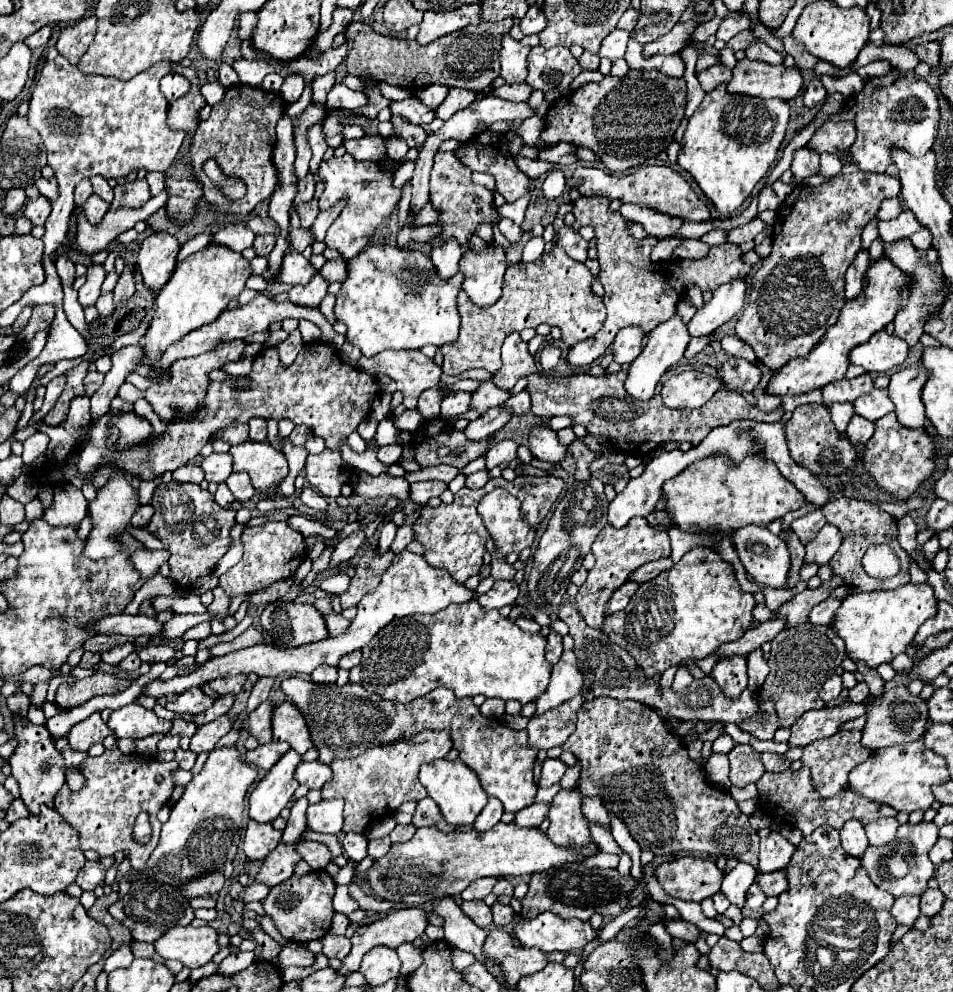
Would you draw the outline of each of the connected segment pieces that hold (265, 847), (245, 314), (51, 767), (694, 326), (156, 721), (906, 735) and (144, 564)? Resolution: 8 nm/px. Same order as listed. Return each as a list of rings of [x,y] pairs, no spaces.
[[[248,821],[246,835],[244,835],[244,853],[248,859],[264,859],[278,843],[282,831],[276,831],[270,823],[256,823]]]
[[[258,295],[256,299],[252,299],[248,305],[244,307],[236,307],[236,309],[226,309],[218,315],[218,319],[210,325],[202,325],[200,329],[194,329],[192,333],[188,333],[184,337],[184,341],[180,345],[172,345],[172,349],[168,349],[168,353],[164,353],[164,361],[160,361],[160,365],[172,365],[176,359],[182,359],[182,357],[194,357],[194,355],[200,355],[200,353],[206,353],[208,349],[214,349],[220,341],[230,341],[230,339],[246,339],[250,337],[252,333],[258,333],[258,331],[264,331],[268,329],[268,325],[272,321],[284,321],[288,317],[294,317],[294,319],[308,319],[312,323],[316,323],[322,331],[322,341],[334,349],[340,349],[344,343],[346,343],[346,337],[344,335],[338,335],[332,325],[324,319],[324,315],[318,311],[318,309],[304,309],[300,305],[292,305],[290,301],[284,301],[284,303],[276,303],[274,299],[268,299],[266,295]]]
[[[14,713],[14,739],[18,741],[12,757],[10,757],[10,767],[12,767],[12,777],[20,783],[20,797],[26,803],[30,813],[38,813],[40,805],[52,807],[52,801],[60,787],[66,783],[64,773],[66,765],[62,759],[62,753],[56,749],[54,737],[48,733],[46,725],[34,725],[34,723],[24,723],[18,713]]]
[[[746,277],[732,279],[726,285],[720,285],[710,303],[706,303],[688,323],[688,331],[692,337],[714,333],[720,325],[730,321],[736,313],[742,311],[746,299]]]
[[[132,703],[126,707],[120,707],[112,711],[108,719],[108,727],[118,737],[130,737],[130,739],[142,739],[154,733],[168,733],[172,723],[160,719],[154,711],[144,709],[140,703]]]
[[[906,685],[890,689],[880,699],[870,701],[866,705],[866,717],[868,717],[868,721],[862,729],[862,741],[860,743],[872,751],[888,747],[888,745],[898,745],[898,743],[920,739],[926,725],[928,725],[926,701],[920,695],[912,697],[912,693],[906,689]]]
[[[138,549],[130,555],[132,567],[142,575],[144,581],[150,581],[154,575],[160,573],[162,563],[170,559],[170,551],[156,551],[156,549]]]

